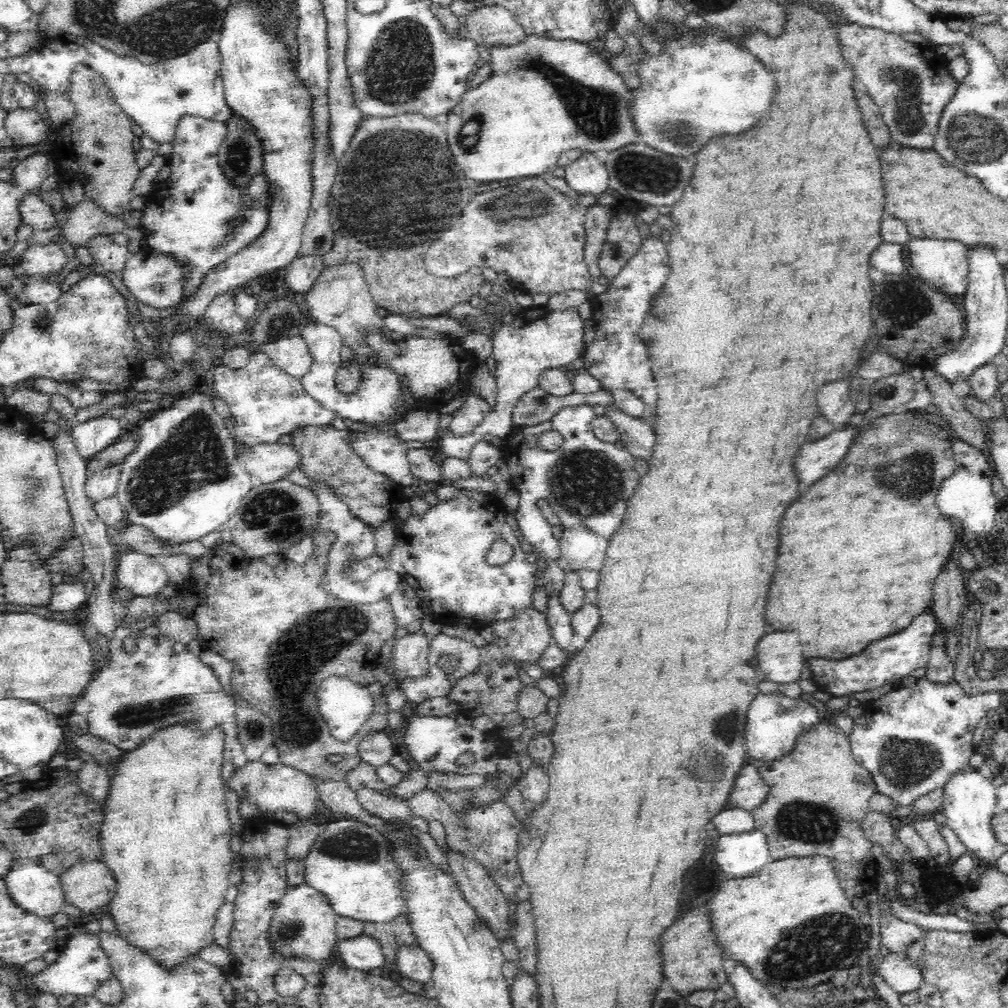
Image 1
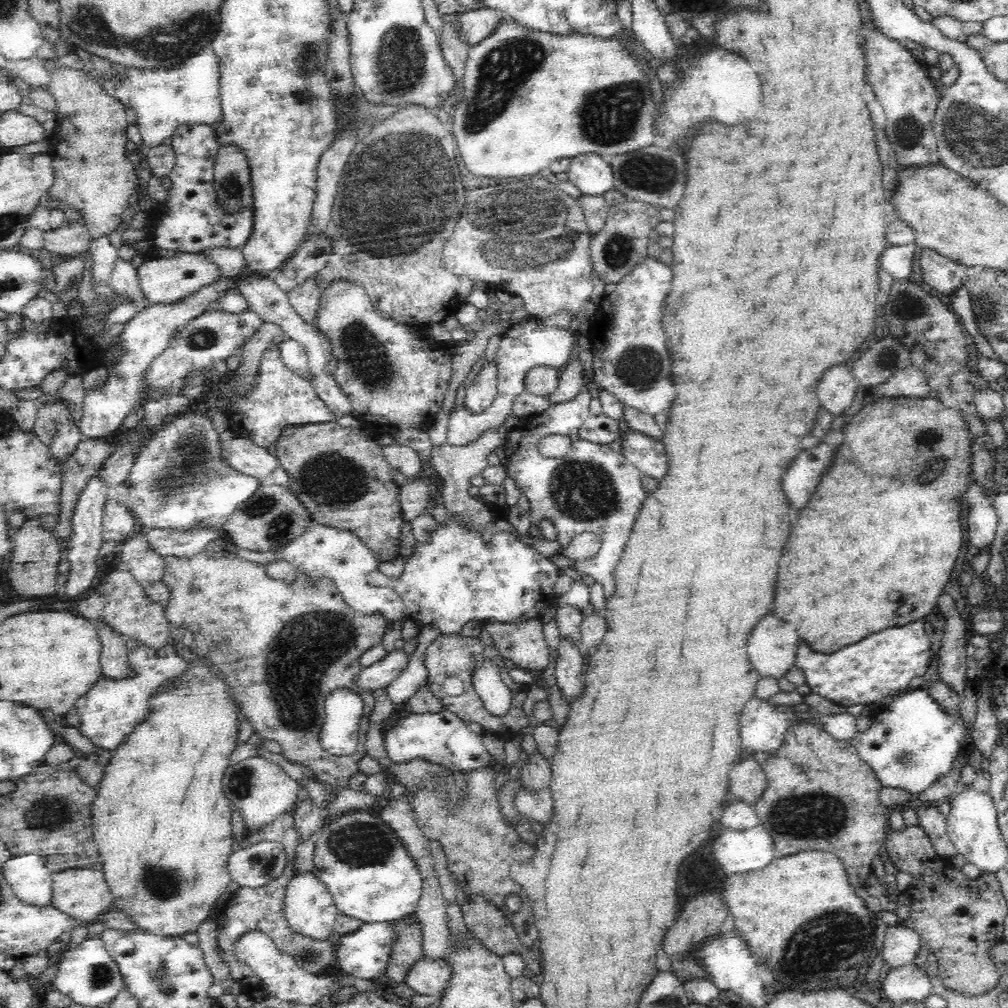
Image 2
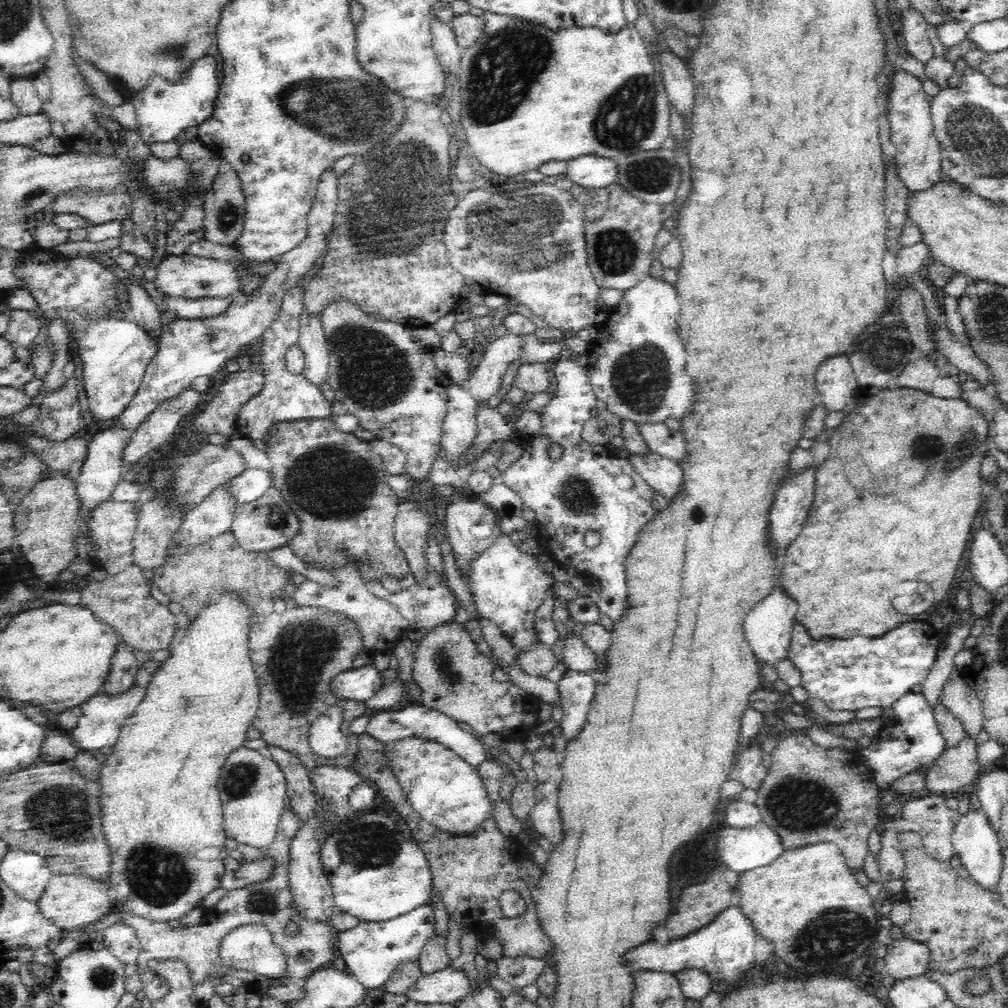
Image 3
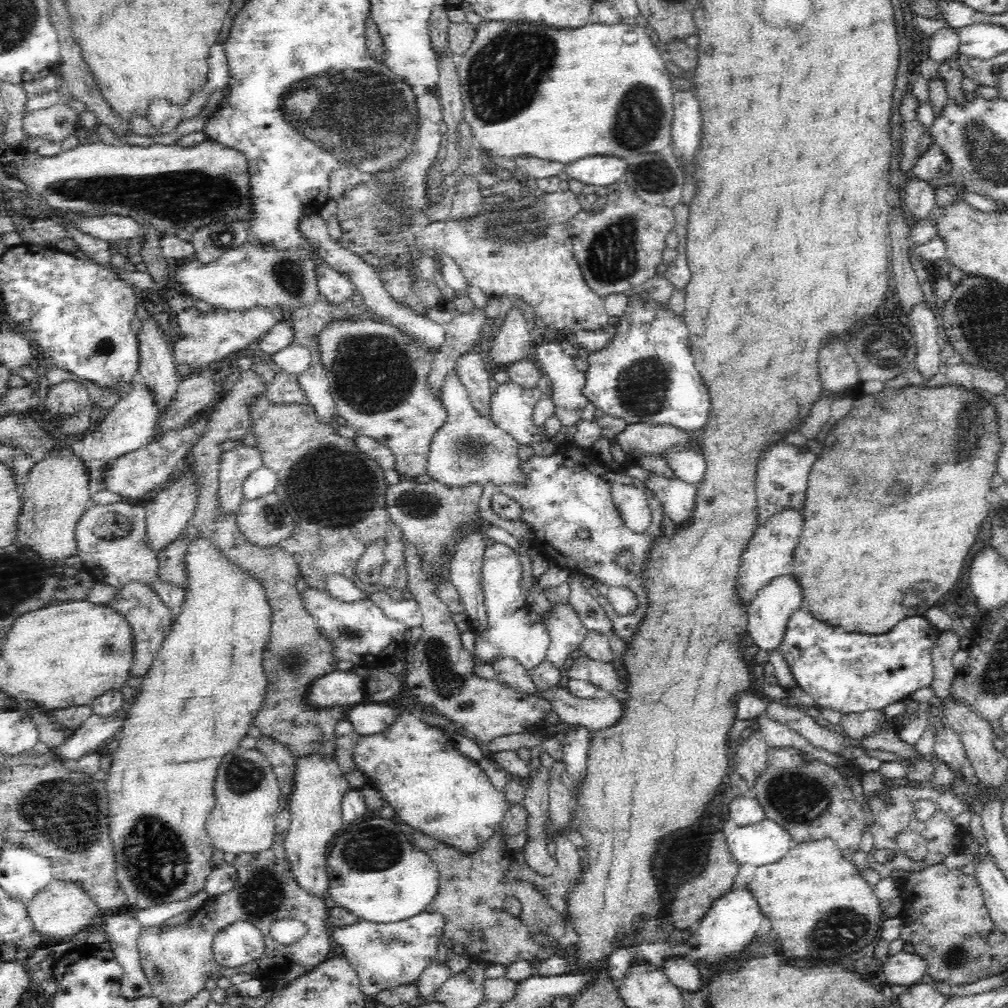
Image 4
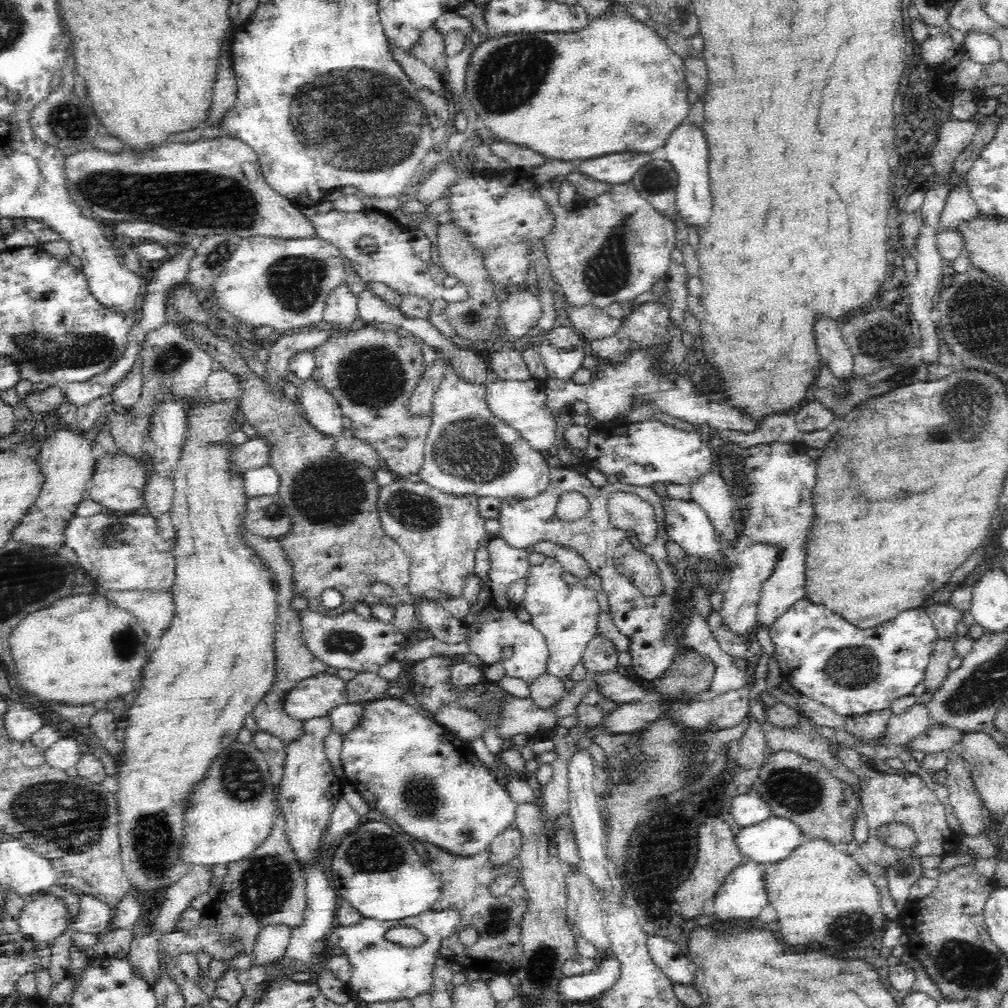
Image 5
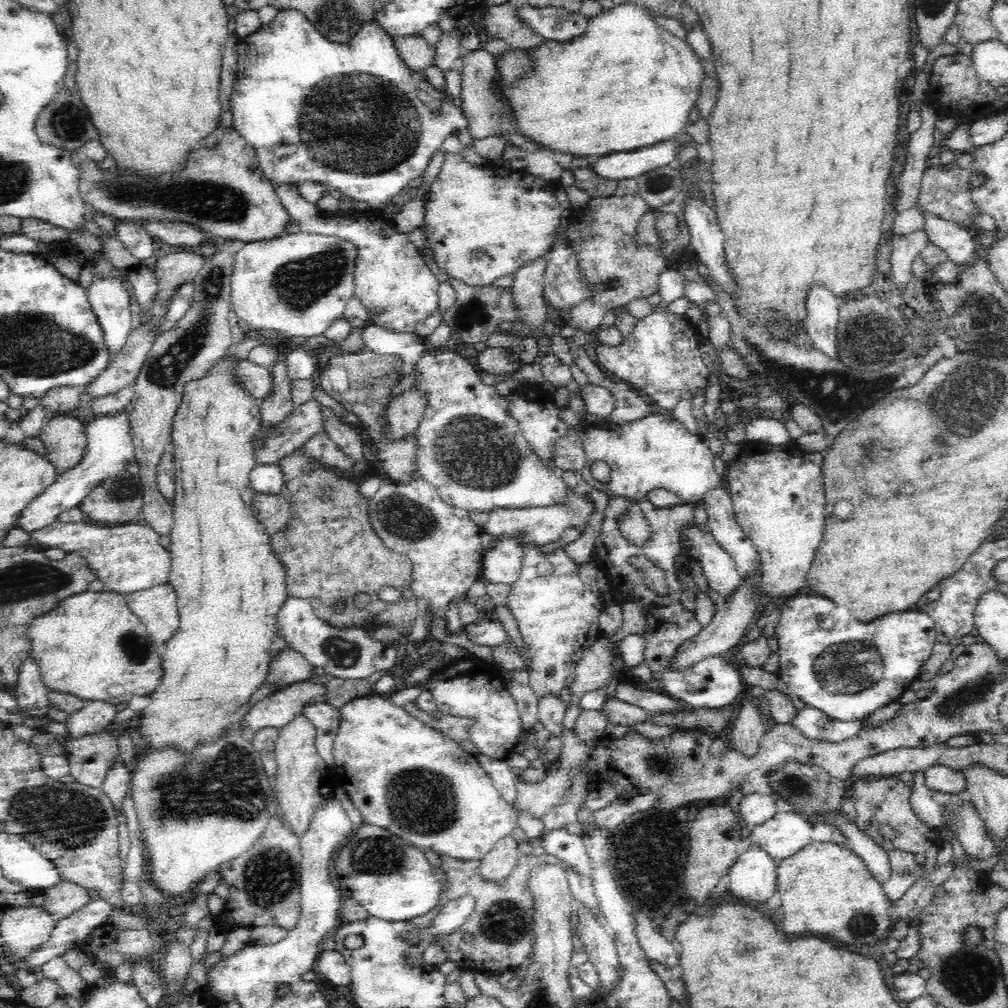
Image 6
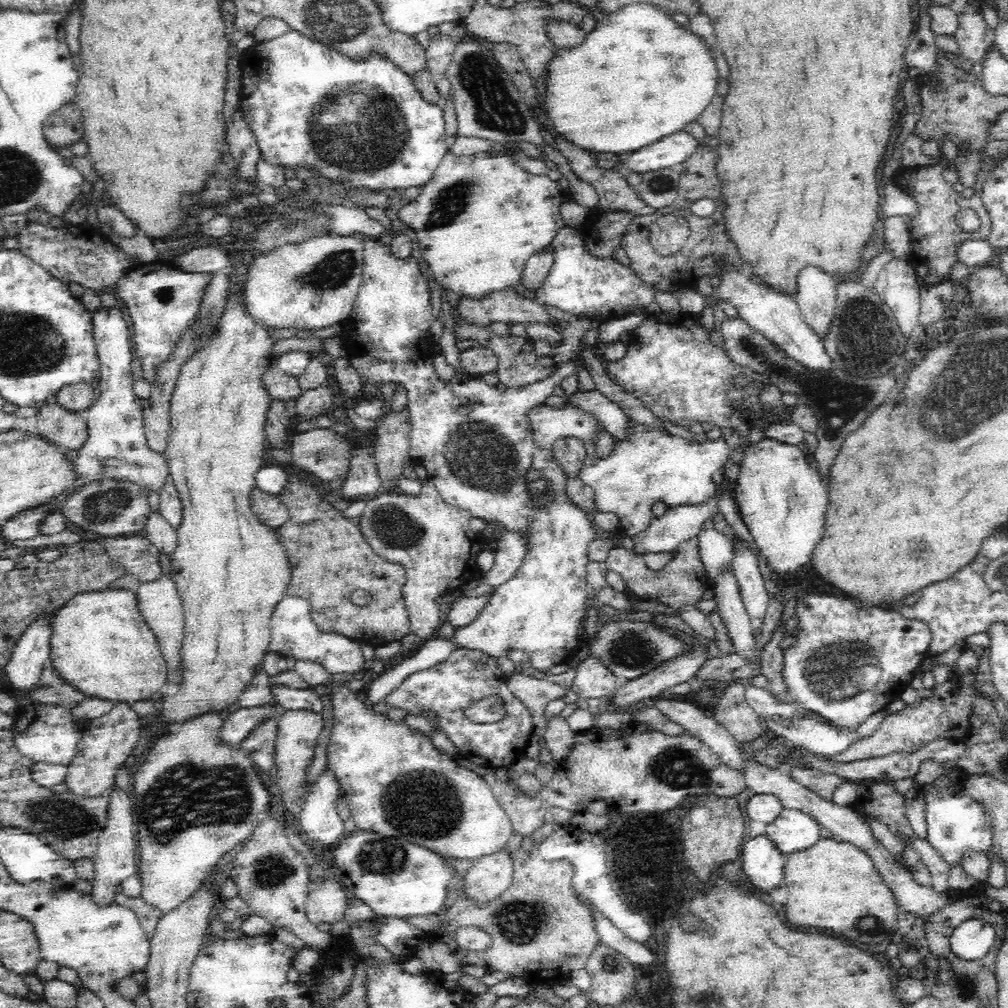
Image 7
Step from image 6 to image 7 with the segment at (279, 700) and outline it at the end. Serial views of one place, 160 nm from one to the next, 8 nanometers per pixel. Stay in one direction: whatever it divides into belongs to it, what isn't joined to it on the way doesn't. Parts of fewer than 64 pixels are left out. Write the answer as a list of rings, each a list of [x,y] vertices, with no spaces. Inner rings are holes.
[[[274,700],[272,704],[232,709],[226,720],[223,720],[220,737],[222,737],[222,741],[238,746],[256,726],[264,724],[264,720],[275,719],[278,721],[282,712],[284,712],[284,708]]]

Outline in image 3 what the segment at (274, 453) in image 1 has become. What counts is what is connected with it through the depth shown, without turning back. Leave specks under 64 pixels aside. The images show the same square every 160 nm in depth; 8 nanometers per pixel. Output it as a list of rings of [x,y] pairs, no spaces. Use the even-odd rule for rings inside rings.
[[[206,441],[198,450],[198,454],[184,458],[178,472],[176,472],[176,480],[172,484],[172,496],[168,496],[168,498],[156,496],[153,499],[147,497],[137,507],[139,515],[132,539],[133,566],[136,566],[140,571],[154,571],[164,565],[168,547],[171,545],[169,540],[186,512],[205,499],[217,486],[222,485],[230,477],[246,472],[249,467],[242,451],[236,450],[230,442],[229,444],[212,444]]]

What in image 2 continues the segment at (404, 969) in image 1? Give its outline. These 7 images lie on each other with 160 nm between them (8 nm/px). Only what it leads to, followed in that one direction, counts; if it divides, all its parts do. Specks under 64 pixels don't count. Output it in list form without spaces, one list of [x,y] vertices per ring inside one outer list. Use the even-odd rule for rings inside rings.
[[[420,957],[409,966],[405,983],[418,994],[440,996],[450,975],[449,964],[443,958]]]

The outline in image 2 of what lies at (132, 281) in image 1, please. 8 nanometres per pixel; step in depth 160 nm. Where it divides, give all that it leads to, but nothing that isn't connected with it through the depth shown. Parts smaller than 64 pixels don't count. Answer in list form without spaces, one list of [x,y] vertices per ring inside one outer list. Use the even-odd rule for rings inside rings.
[[[151,249],[138,266],[137,286],[149,304],[170,304],[196,292],[202,285],[213,281],[221,272],[219,266],[208,256],[166,249]]]

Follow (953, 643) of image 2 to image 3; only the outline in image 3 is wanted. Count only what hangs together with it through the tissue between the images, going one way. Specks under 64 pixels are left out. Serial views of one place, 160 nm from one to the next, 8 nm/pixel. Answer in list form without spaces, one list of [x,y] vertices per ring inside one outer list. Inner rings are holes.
[[[954,666],[949,674],[940,700],[950,708],[950,711],[962,721],[965,733],[970,733],[975,738],[975,734],[983,729],[982,704],[976,697],[976,692],[966,683],[966,679],[961,675],[962,668]]]

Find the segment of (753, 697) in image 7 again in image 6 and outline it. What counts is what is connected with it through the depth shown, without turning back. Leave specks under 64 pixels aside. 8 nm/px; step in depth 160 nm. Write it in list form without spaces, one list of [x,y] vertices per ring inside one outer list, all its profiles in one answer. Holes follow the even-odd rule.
[[[804,704],[790,722],[808,737],[828,739],[832,741],[844,740],[844,737],[854,736],[861,728],[860,720],[841,721],[828,716],[828,713],[820,711],[820,708]]]

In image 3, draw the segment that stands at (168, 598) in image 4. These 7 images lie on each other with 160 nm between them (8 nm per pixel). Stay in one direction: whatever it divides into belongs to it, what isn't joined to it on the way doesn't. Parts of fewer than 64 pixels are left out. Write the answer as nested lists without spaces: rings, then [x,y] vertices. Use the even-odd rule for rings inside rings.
[[[112,498],[102,502],[88,520],[88,531],[92,537],[92,543],[100,547],[96,564],[102,566],[108,575],[116,575],[124,572],[134,564],[133,534],[137,527],[138,508],[130,502],[117,501]]]

